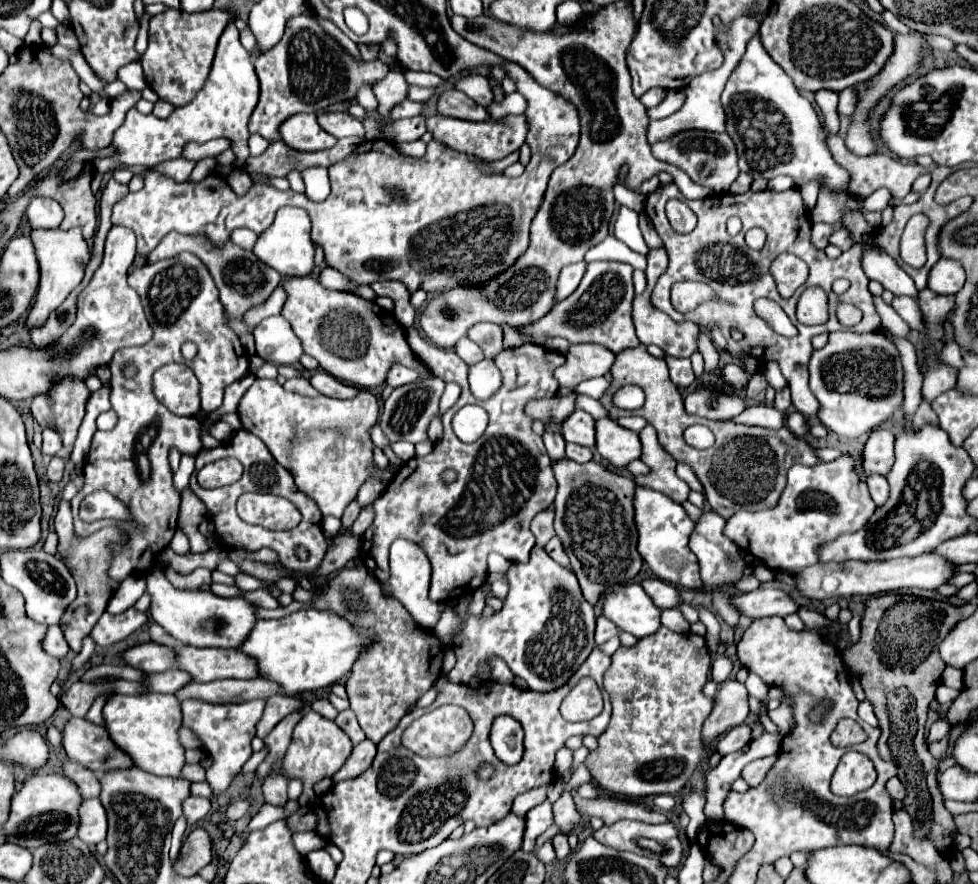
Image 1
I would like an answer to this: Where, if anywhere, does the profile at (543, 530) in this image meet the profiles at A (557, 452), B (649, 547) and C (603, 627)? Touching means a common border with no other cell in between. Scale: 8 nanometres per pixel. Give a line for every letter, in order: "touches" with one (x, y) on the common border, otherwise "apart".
A: apart
B: apart
C: apart

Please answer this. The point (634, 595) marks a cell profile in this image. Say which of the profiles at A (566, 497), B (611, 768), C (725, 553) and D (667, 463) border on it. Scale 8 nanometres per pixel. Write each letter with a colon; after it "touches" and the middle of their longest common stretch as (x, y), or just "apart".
A: touches (617, 586)
B: touches (650, 634)
C: apart
D: apart

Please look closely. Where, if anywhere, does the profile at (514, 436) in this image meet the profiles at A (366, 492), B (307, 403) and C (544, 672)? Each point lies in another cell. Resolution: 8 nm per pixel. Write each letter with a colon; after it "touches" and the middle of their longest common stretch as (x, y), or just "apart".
A: touches (379, 496)
B: touches (391, 480)
C: touches (528, 559)

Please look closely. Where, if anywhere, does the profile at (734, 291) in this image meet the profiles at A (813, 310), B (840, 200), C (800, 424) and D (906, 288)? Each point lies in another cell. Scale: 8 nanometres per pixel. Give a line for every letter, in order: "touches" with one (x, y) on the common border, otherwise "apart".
A: touches (827, 306)
B: touches (809, 217)
C: touches (799, 411)
D: touches (862, 264)

